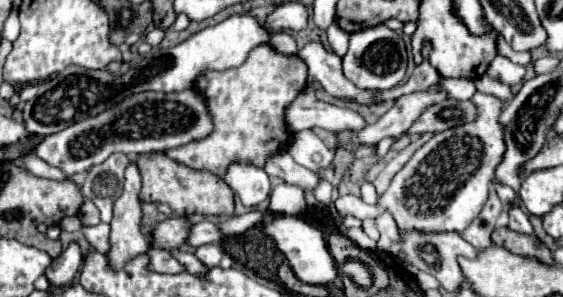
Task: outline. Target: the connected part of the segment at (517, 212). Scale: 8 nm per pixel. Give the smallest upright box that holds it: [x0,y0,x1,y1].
[508,206,534,236]

